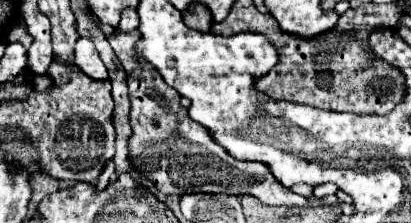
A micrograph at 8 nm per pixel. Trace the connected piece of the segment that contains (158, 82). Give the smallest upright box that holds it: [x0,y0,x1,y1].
[108,30,308,206]

